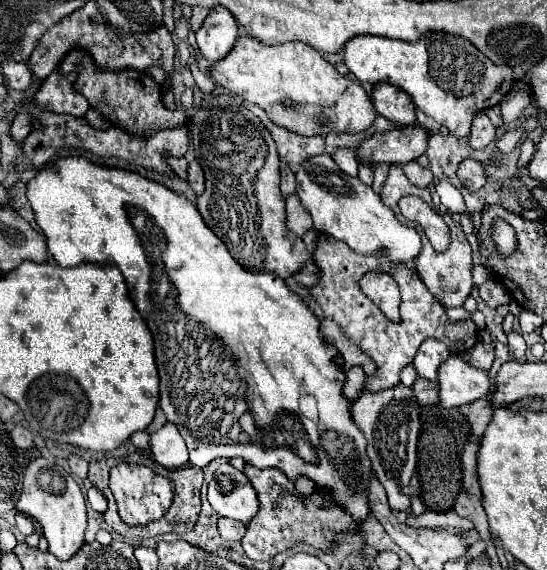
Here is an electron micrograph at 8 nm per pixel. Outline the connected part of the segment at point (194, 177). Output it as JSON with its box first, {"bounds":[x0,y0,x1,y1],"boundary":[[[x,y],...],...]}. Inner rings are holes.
{"bounds":[187,160,205,194],"boundary":[[[193,160],[193,162],[189,162],[189,168],[187,168],[187,182],[189,182],[189,186],[191,186],[191,190],[195,192],[195,194],[201,194],[203,192],[203,182],[205,182],[205,178],[203,178],[203,170],[201,170],[201,166],[197,164],[197,160]]]}

